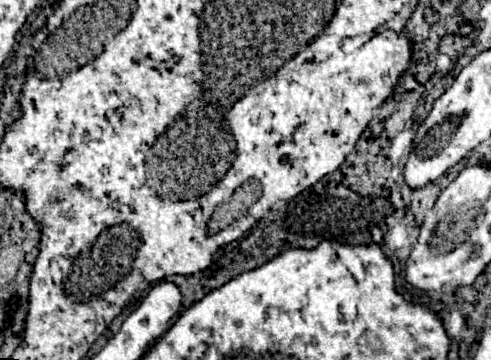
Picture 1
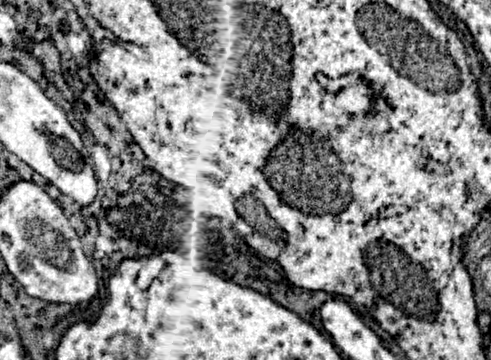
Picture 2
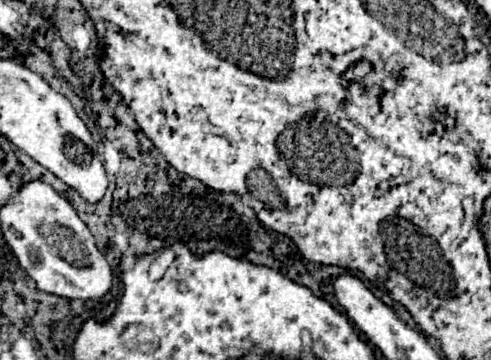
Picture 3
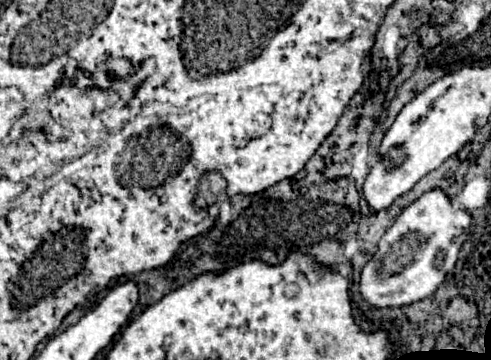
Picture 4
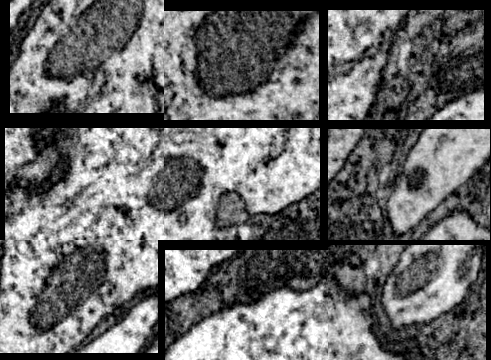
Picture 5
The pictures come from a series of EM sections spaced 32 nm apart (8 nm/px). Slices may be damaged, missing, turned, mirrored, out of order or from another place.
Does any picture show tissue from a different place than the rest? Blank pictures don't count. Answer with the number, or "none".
none

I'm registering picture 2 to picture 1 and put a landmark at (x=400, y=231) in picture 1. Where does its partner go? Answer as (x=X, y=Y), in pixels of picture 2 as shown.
(x=99, y=240)

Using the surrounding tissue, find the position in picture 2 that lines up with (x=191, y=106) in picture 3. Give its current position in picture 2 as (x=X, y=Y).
(x=185, y=117)

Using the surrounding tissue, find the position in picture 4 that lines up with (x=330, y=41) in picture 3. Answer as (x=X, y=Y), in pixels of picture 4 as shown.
(x=143, y=45)

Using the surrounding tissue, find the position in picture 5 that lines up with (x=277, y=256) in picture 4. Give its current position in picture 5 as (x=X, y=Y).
(x=307, y=277)

